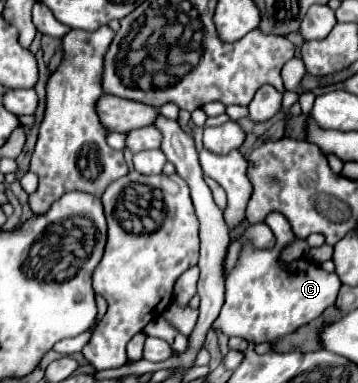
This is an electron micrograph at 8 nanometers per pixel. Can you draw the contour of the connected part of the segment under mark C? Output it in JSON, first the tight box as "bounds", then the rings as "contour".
{"bounds":[213,213,341,345],"contour":[[[269,213],[265,223],[277,237],[275,247],[267,251],[241,251],[237,267],[225,281],[225,305],[217,317],[217,323],[213,323],[213,331],[221,331],[227,337],[241,337],[253,345],[281,339],[321,317],[323,311],[335,303],[337,291],[341,287],[335,273],[323,271],[307,257],[295,259],[291,263],[281,259],[281,251],[297,239],[293,237],[289,221],[281,213]]]}

